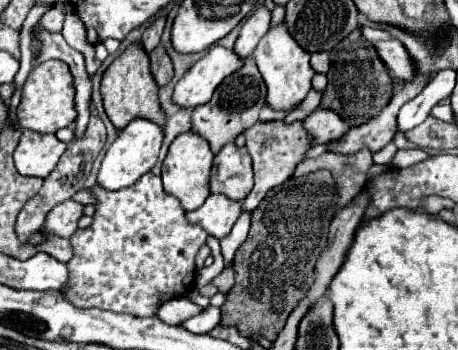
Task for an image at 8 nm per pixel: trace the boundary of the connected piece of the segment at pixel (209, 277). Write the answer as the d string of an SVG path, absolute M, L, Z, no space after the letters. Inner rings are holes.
M209 237L207 239L207 245L211 249L211 255L213 255L214 262L211 266L203 267L198 270L195 278L196 289L200 289L202 286L210 283L221 271L225 268L221 249L219 249L219 241L215 237Z

